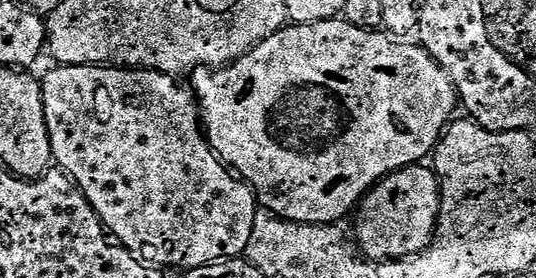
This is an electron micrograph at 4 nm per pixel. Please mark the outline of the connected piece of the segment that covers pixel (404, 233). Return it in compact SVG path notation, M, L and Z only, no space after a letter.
M335 17L316 21L315 23L296 23L287 25L282 30L272 33L264 41L257 43L252 50L227 63L225 67L217 69L212 67L200 67L193 72L192 90L198 102L200 122L210 141L211 147L217 153L218 158L233 169L245 183L254 190L255 200L263 212L269 213L280 219L287 219L293 223L313 223L315 225L334 225L342 219L362 199L362 194L373 185L377 179L382 179L362 199L362 208L358 211L358 243L362 246L361 254L370 261L385 261L387 259L409 259L411 255L419 255L434 235L434 226L438 221L438 193L439 180L433 170L422 167L410 167L417 159L422 159L431 154L438 145L443 131L455 118L456 108L460 100L455 92L454 84L450 82L450 76L422 47L413 47L410 41L399 41L389 34L378 29L356 27L347 19Z

